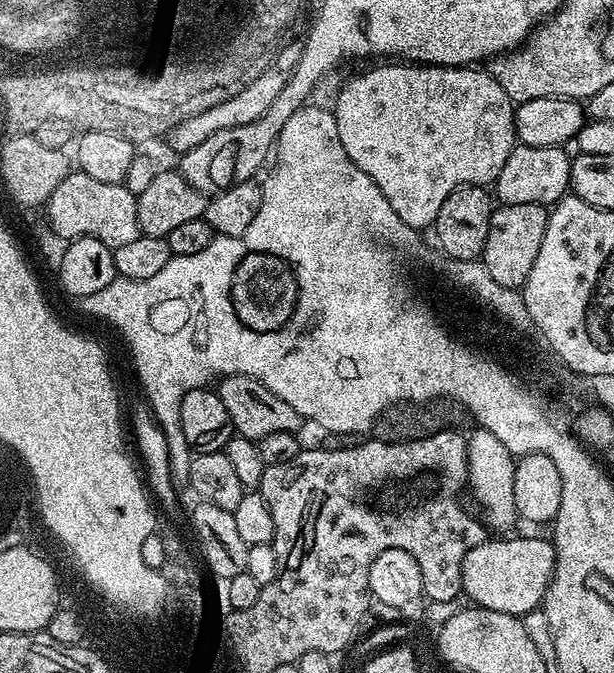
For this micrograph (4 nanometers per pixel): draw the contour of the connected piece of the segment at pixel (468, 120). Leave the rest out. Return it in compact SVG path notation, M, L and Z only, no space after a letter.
M384 62L381 64L384 64L381 68L372 68L369 72L354 77L337 94L334 111L338 122L338 138L348 157L376 183L378 190L382 190L382 194L390 202L390 206L394 206L394 214L398 214L398 218L407 228L413 230L431 229L438 218L438 210L442 210L442 202L446 202L446 198L455 188L463 188L465 184L491 185L498 178L502 166L506 166L506 158L510 158L510 154L518 143L514 102L508 97L506 90L502 90L502 86L498 86L498 82L494 82L494 78L488 75L487 71L476 66L442 68L415 62Z

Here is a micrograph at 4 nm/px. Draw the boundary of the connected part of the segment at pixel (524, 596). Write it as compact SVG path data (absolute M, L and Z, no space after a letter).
M536 536L504 539L508 538L486 538L469 550L462 562L460 586L475 607L523 618L543 605L556 569L556 547L551 539L539 540Z

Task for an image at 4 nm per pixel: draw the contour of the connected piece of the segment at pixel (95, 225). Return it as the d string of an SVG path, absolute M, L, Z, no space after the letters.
M72 170L65 180L58 182L58 190L50 194L46 205L47 227L71 240L89 236L98 238L98 242L106 242L106 246L111 249L126 246L126 242L134 242L134 238L142 234L138 226L136 198L124 183L98 182L90 178L90 174Z

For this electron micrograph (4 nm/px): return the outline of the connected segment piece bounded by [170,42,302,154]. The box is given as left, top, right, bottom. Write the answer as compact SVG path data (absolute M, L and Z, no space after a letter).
M291 42L278 58L277 64L272 69L266 70L264 74L259 75L246 90L239 91L234 98L229 98L226 102L221 102L218 106L213 106L210 110L205 110L202 114L187 119L186 122L182 122L181 125L173 129L170 133L170 140L172 140L173 146L177 148L177 153L189 152L194 146L198 146L198 142L206 142L206 138L210 138L210 134L214 134L218 130L230 130L234 126L246 126L263 118L270 110L274 98L278 98L278 94L288 84L293 70L298 66L301 51L302 48L299 43Z

